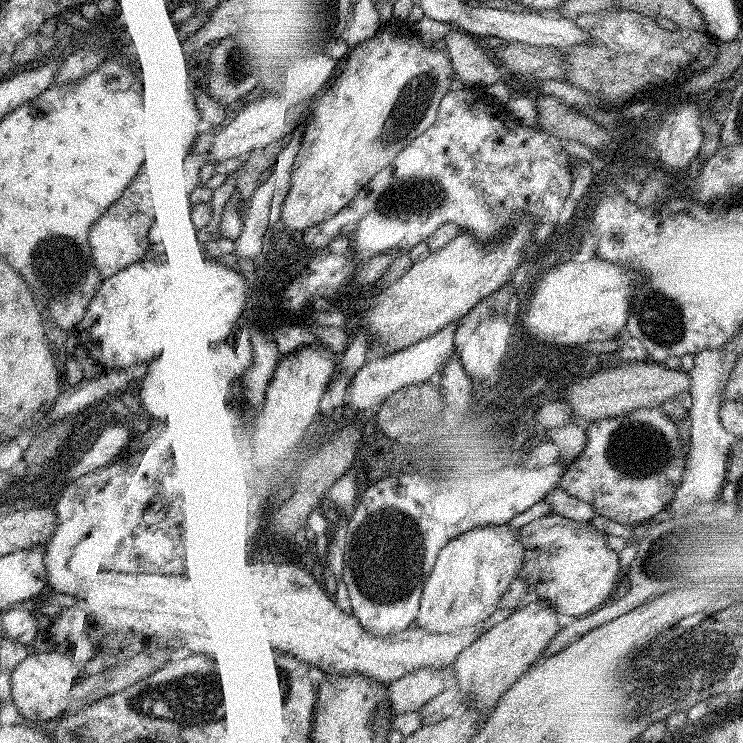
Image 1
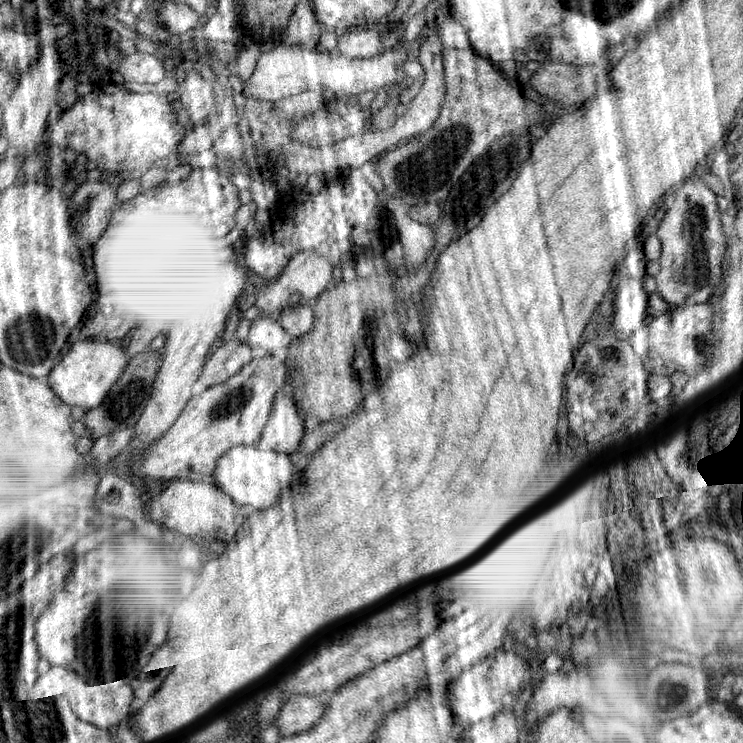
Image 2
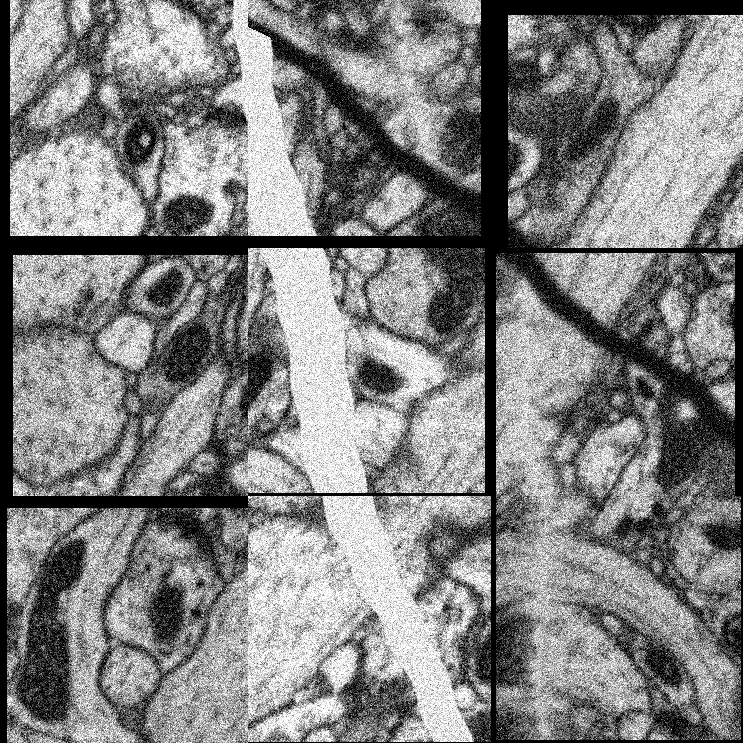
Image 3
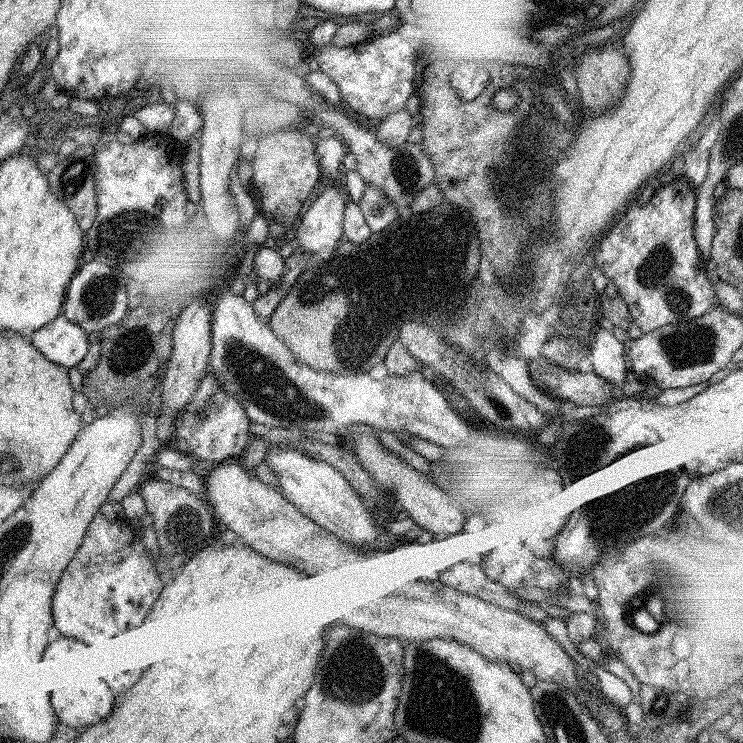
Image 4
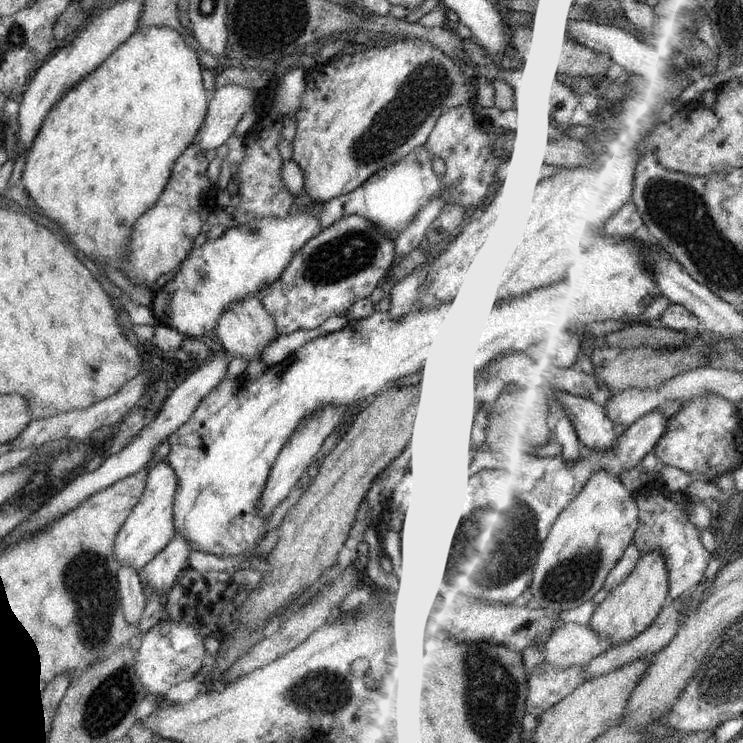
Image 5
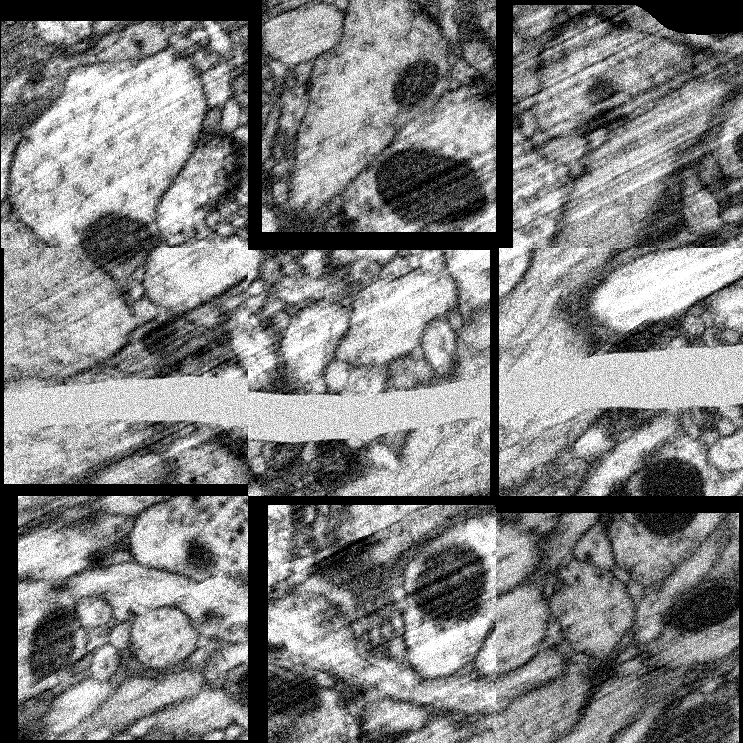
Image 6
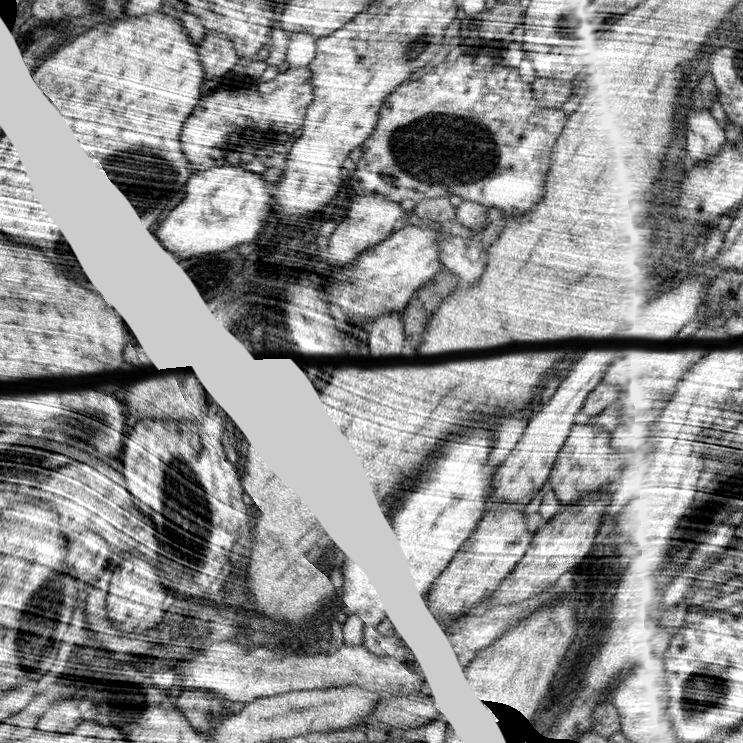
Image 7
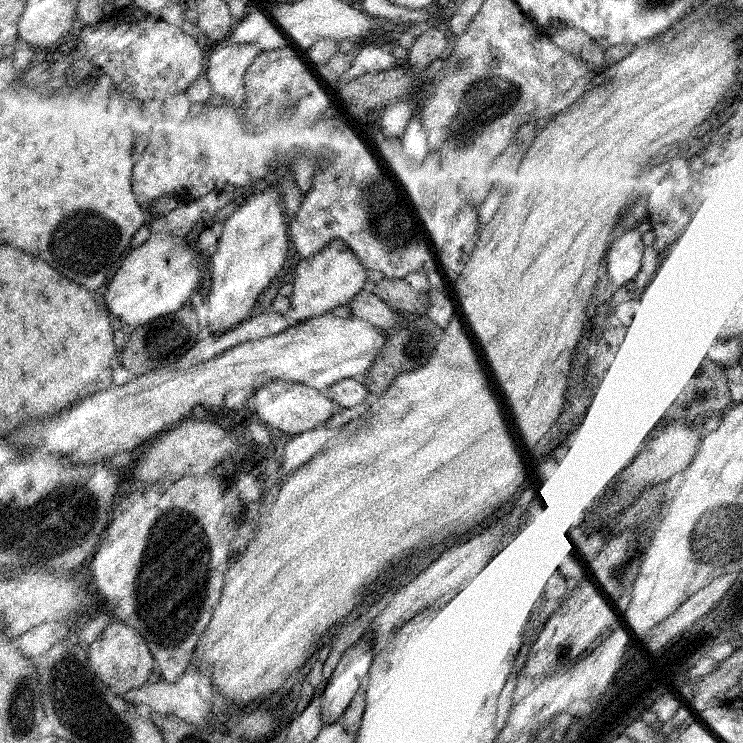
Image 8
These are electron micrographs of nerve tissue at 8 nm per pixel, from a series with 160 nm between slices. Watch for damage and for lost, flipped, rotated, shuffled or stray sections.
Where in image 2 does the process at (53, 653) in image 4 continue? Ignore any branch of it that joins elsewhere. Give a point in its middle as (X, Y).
(99, 694)

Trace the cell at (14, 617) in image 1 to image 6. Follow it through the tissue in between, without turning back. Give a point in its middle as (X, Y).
(94, 612)

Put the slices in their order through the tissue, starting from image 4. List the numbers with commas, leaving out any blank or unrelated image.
4, 3, 2, 8, 7, 6, 1, 5

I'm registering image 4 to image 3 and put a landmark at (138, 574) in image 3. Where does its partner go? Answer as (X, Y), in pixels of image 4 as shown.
(79, 558)

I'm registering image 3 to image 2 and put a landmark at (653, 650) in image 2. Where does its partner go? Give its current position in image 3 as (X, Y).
(713, 596)

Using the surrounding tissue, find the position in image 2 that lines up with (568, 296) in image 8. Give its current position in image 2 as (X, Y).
(556, 313)

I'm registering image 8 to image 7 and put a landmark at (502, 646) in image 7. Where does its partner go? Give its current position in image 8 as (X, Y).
(513, 741)

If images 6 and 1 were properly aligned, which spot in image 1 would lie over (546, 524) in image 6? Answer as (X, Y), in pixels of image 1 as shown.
(501, 482)

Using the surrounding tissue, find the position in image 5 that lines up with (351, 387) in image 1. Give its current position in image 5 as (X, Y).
(382, 378)

